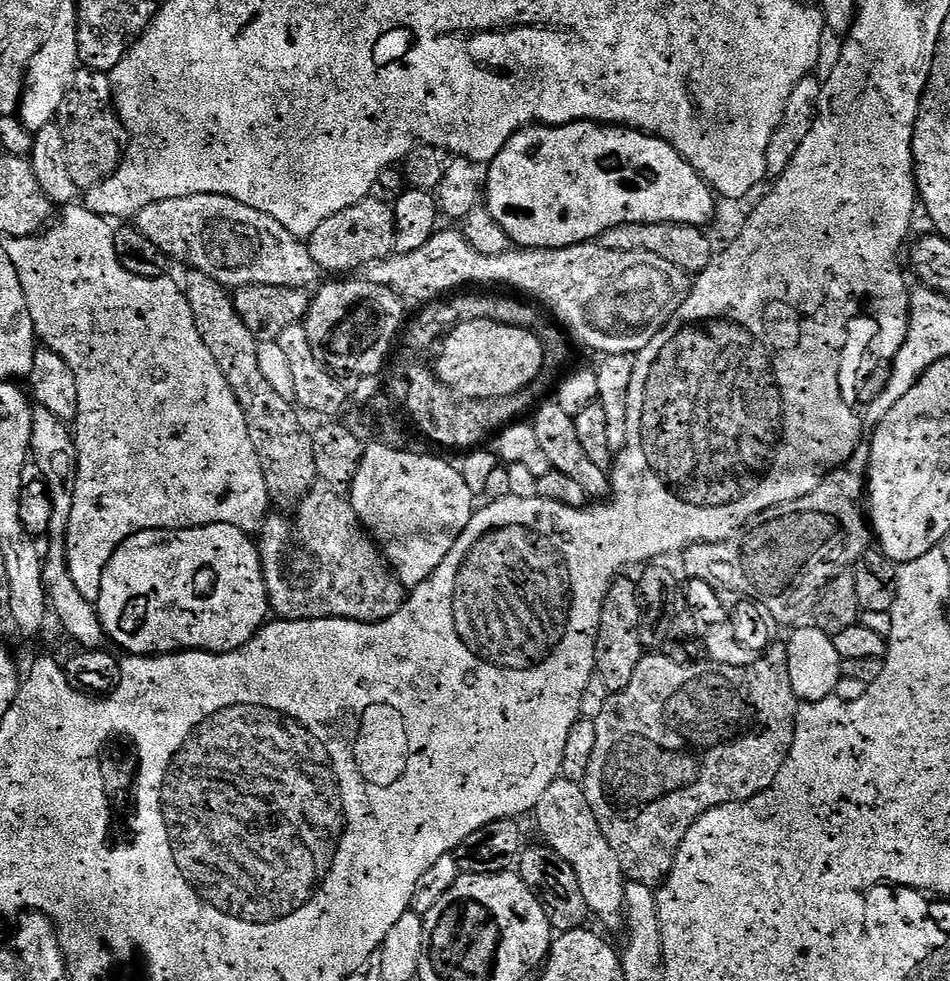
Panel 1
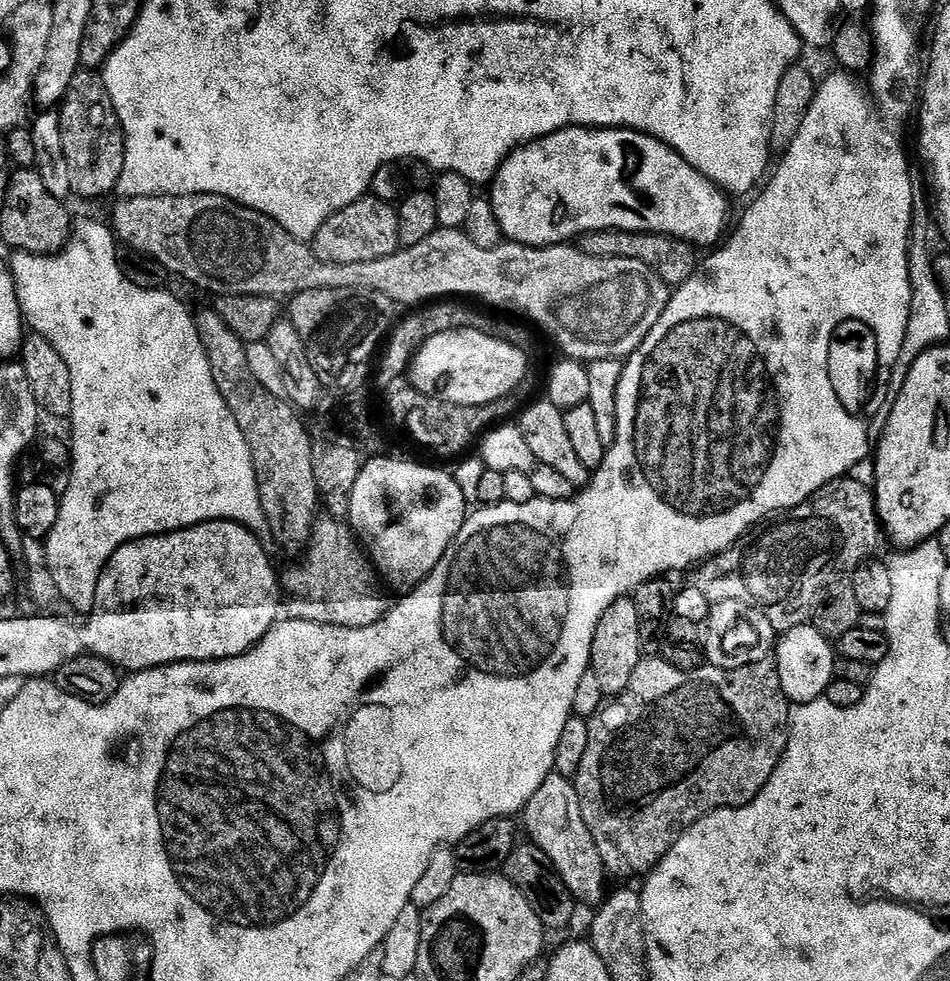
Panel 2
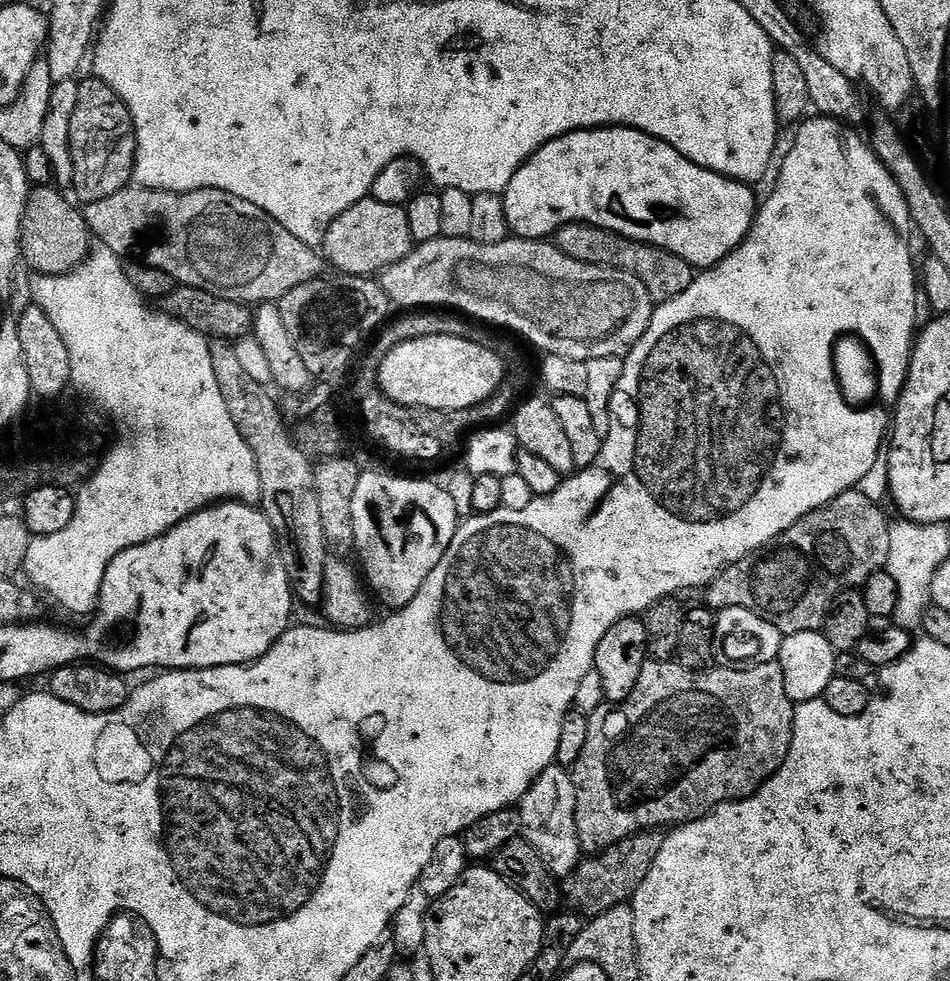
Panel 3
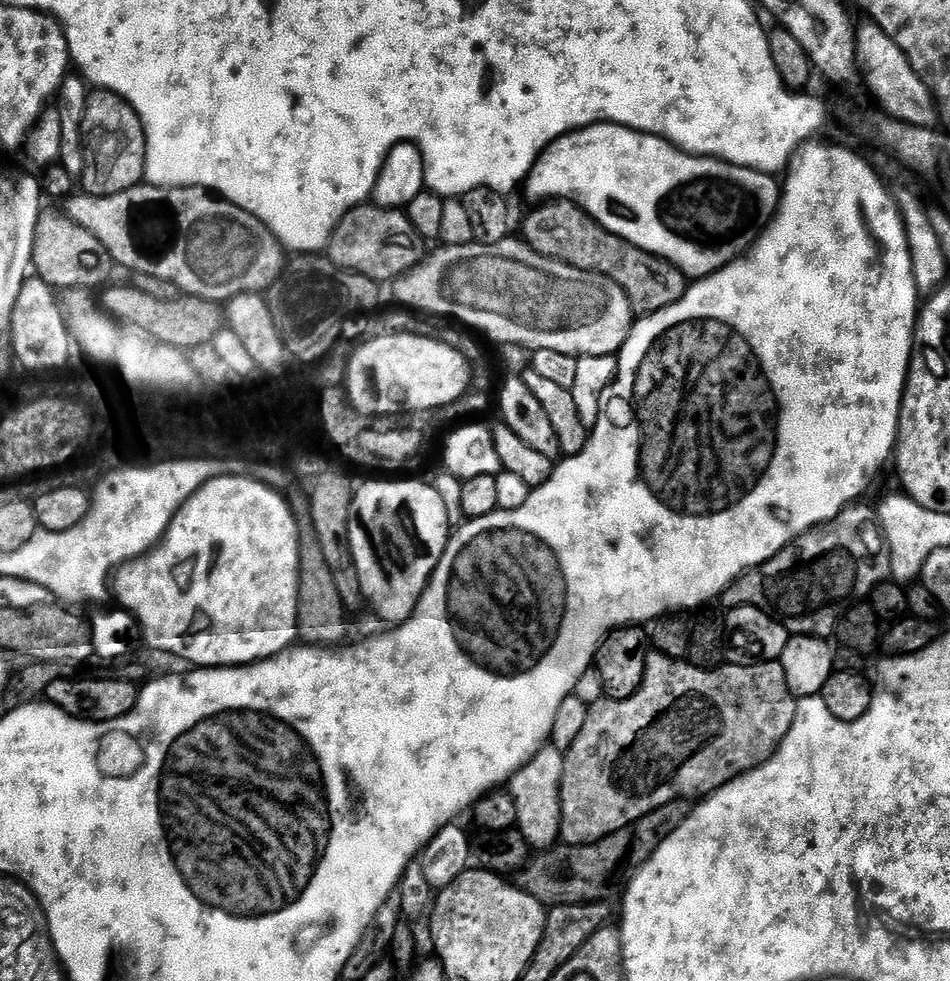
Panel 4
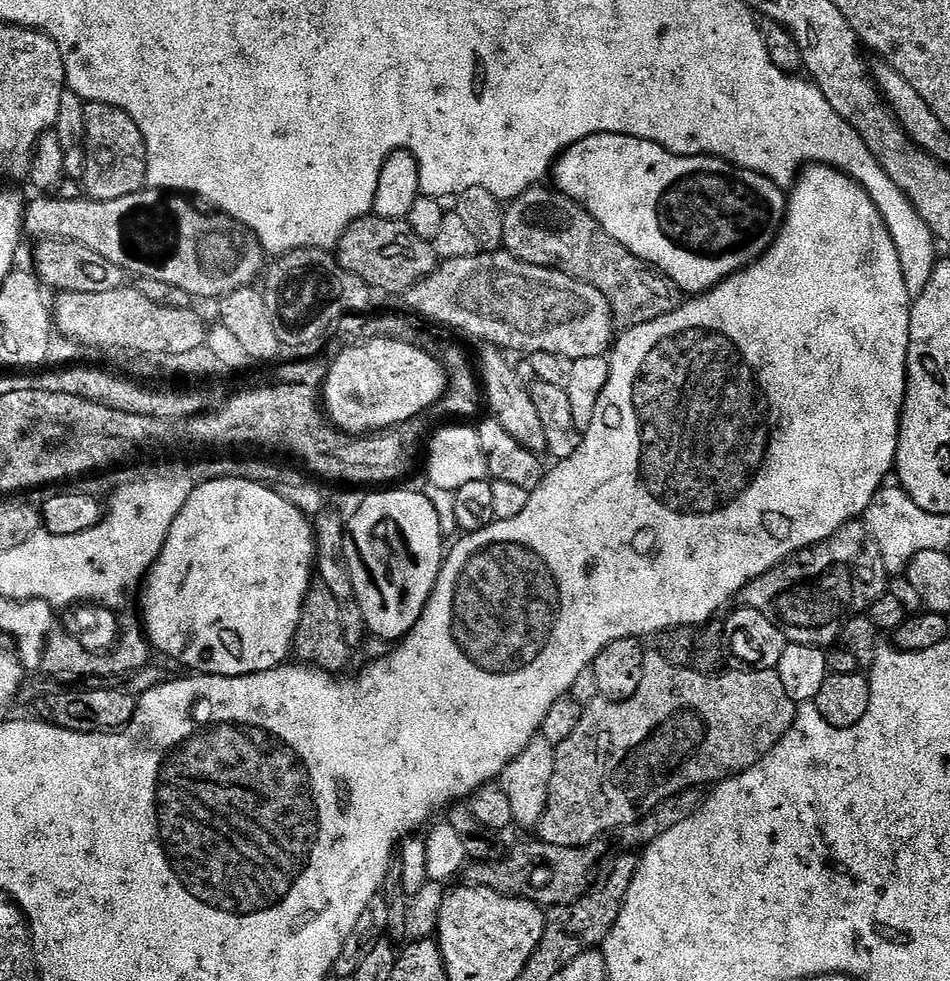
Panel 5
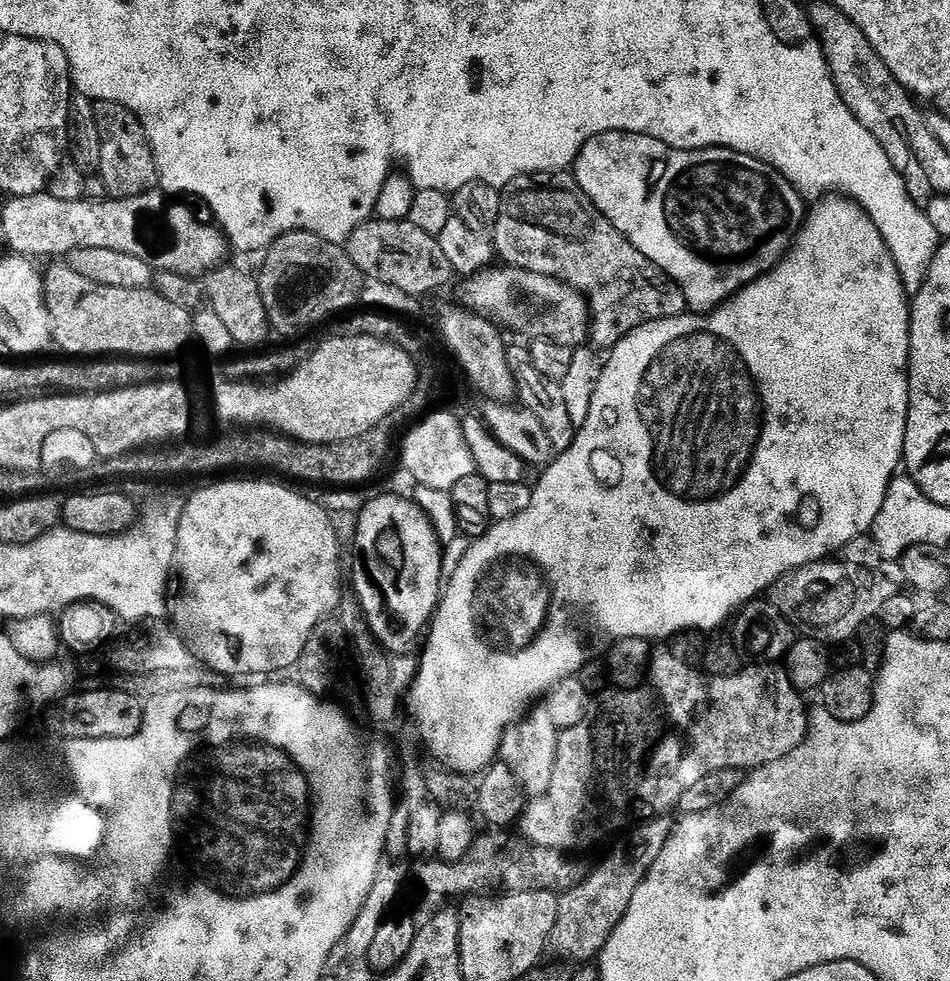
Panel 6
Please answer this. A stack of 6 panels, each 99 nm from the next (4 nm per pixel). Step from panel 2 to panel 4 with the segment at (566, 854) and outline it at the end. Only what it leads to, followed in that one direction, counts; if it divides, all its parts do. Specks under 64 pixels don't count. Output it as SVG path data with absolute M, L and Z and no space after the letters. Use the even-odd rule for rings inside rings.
M545 746L510 781L510 795L516 810L516 828L529 849L548 850L560 840L560 775L564 769L564 758L565 753Z

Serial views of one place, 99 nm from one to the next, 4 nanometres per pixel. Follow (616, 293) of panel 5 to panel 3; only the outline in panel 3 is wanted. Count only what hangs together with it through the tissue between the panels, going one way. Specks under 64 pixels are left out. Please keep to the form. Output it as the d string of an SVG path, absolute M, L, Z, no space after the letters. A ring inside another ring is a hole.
M568 224L559 228L554 237L554 244L564 256L574 258L578 262L597 264L603 268L617 268L631 276L637 276L656 302L673 300L678 294L685 292L694 279L692 267L672 252L663 252L651 244L628 240L625 236L617 236L614 232L596 228L592 224Z

